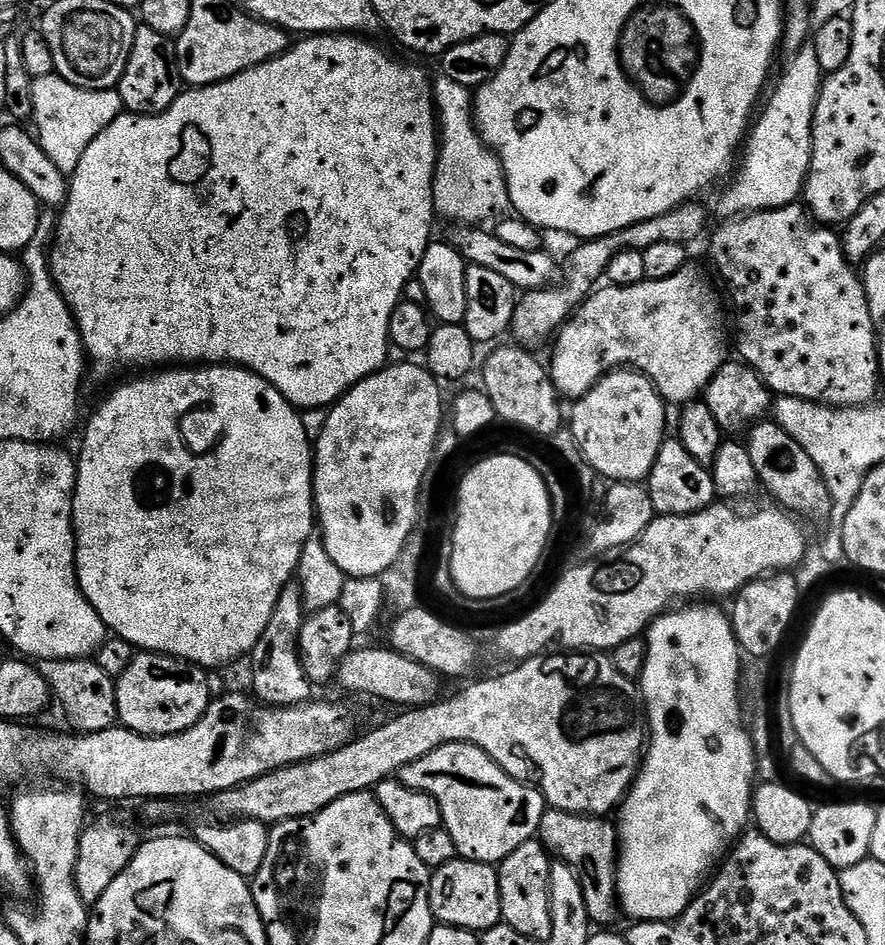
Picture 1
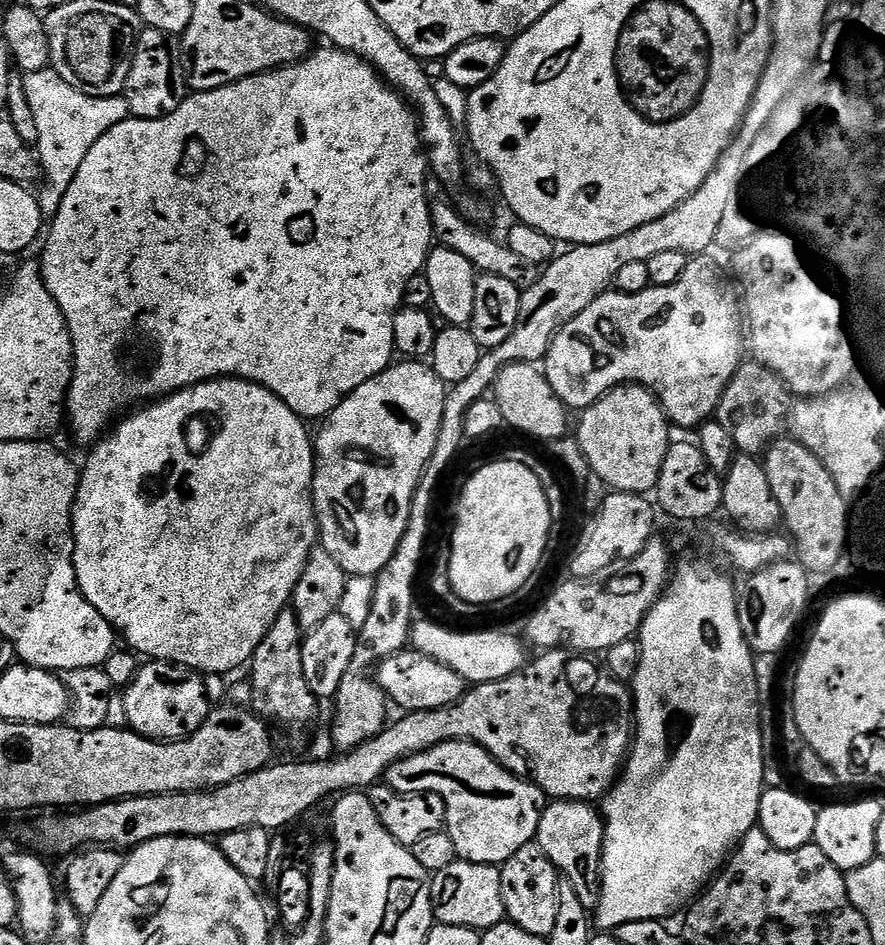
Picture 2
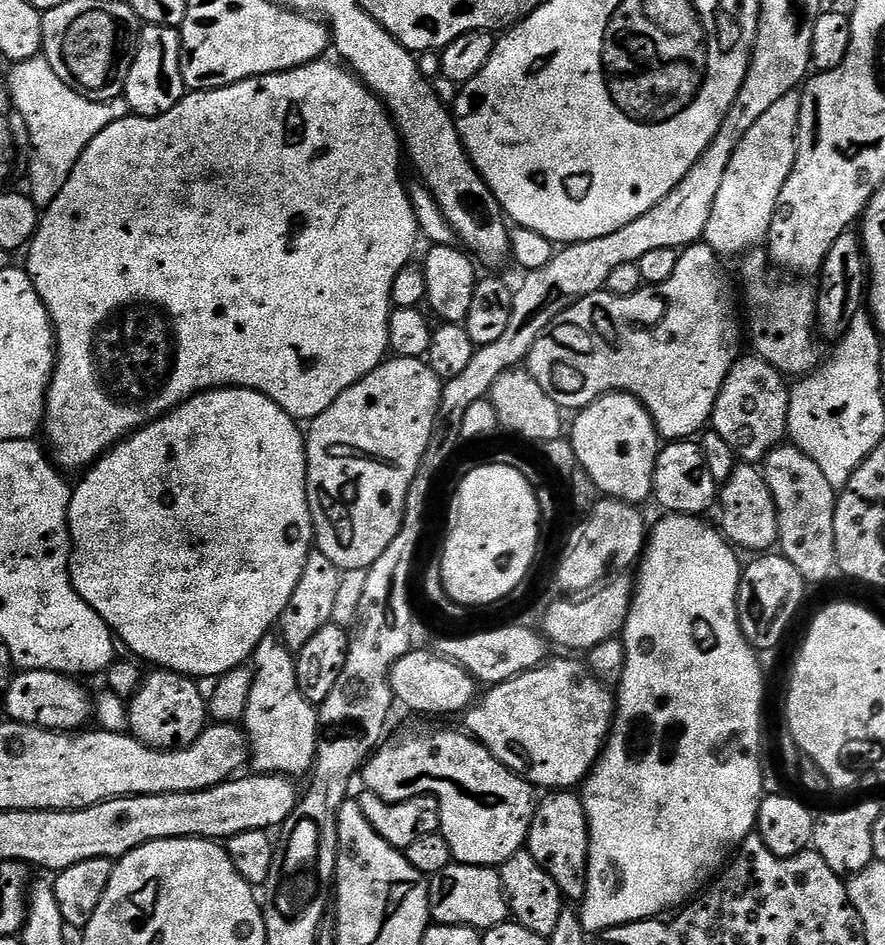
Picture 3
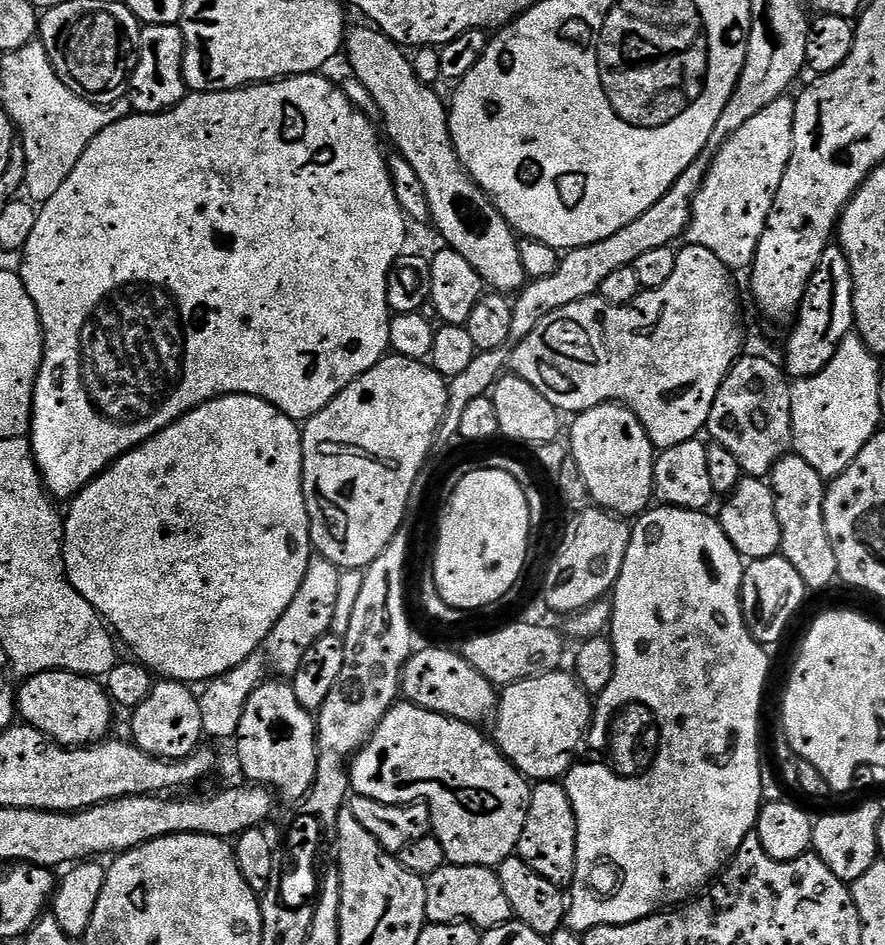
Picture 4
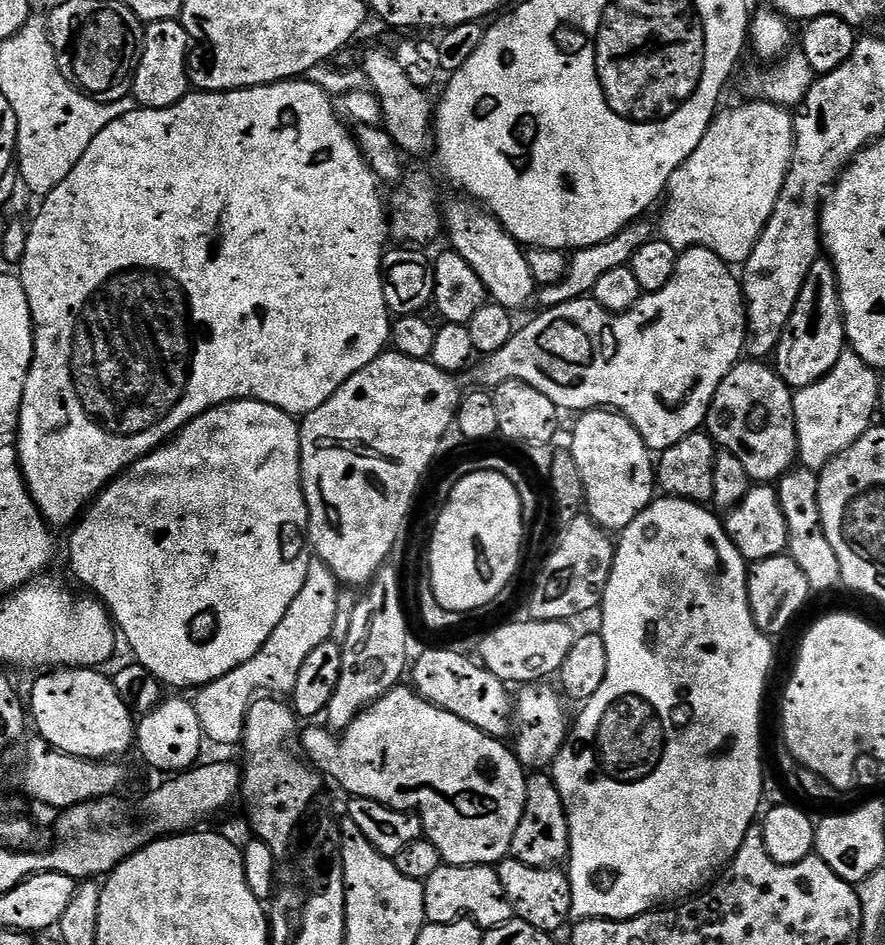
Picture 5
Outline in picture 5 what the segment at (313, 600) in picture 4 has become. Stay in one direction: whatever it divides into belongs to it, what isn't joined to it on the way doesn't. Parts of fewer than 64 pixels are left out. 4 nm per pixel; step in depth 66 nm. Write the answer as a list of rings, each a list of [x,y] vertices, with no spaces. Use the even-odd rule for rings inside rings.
[[[315,558],[309,559],[306,570],[306,582],[302,582],[302,590],[298,590],[298,598],[290,602],[290,610],[274,626],[270,638],[242,666],[230,670],[222,678],[195,689],[194,703],[198,722],[202,726],[205,737],[216,744],[239,745],[244,738],[246,714],[255,700],[265,694],[290,694],[294,690],[294,682],[298,682],[298,674],[306,657],[322,642],[333,639],[332,631],[336,628],[336,619],[340,616],[341,585],[326,566],[326,562]]]

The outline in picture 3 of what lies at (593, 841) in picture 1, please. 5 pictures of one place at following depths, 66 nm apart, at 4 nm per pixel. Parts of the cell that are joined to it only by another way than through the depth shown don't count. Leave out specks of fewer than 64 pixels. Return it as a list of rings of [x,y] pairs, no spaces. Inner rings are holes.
[[[552,790],[545,796],[548,797],[537,803],[536,813],[530,822],[526,851],[532,855],[534,862],[538,862],[538,866],[542,866],[542,870],[546,870],[546,874],[550,874],[550,878],[554,878],[554,882],[558,882],[558,890],[565,898],[583,901],[588,881],[588,819],[584,813],[584,801],[572,790]]]

